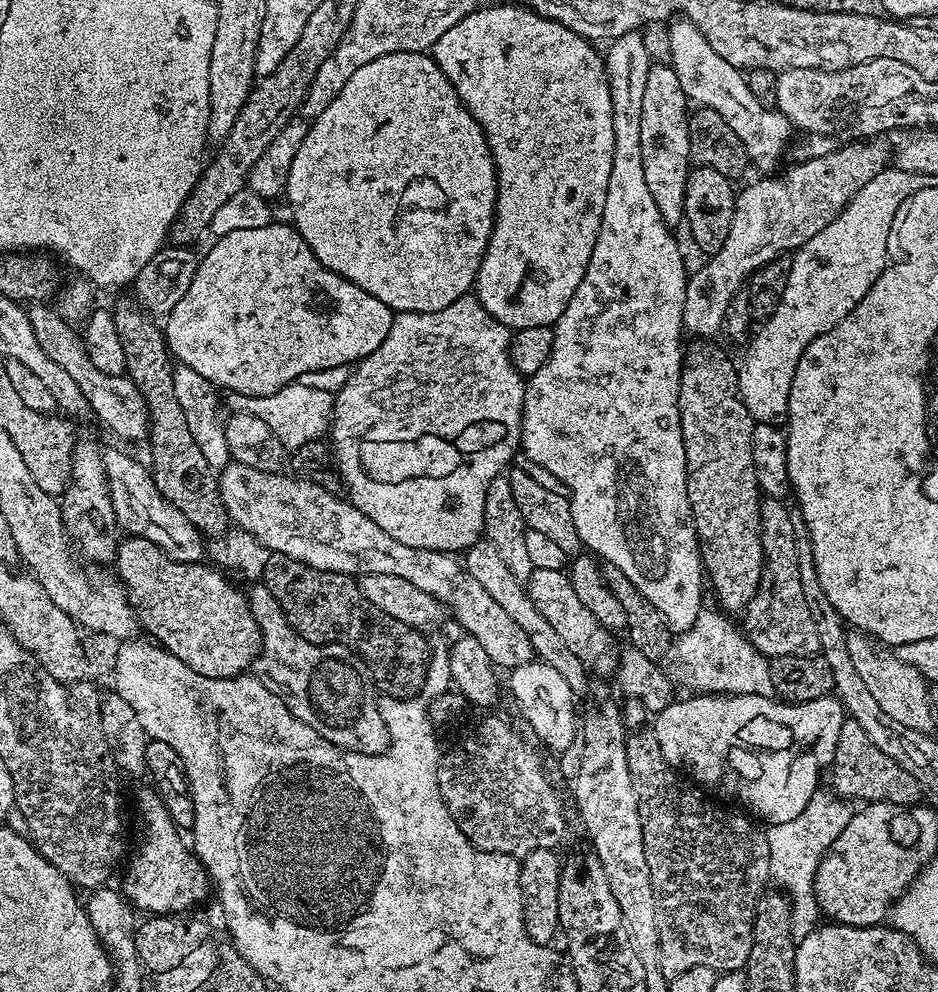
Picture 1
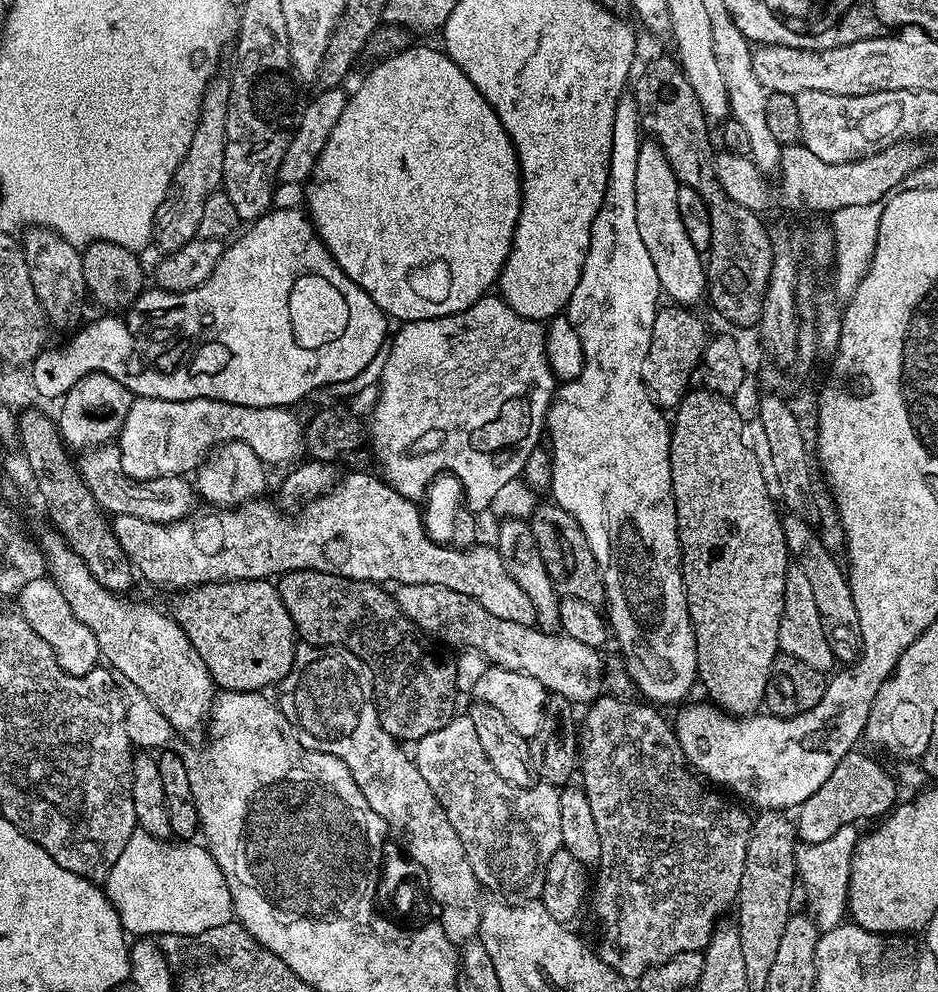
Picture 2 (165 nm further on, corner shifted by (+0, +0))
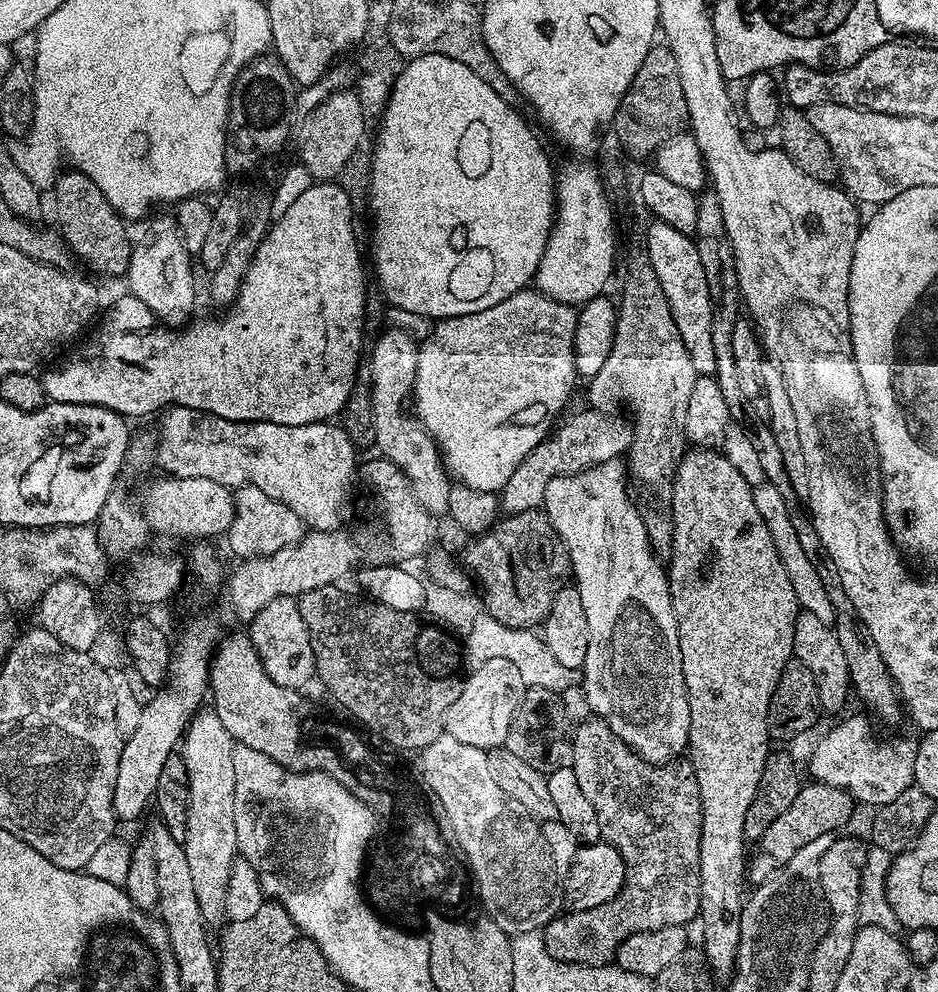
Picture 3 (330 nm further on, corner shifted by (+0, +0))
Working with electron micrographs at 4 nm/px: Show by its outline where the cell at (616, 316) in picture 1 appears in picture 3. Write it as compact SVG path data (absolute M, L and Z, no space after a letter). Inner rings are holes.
M619 459L607 460L604 464L598 464L588 469L587 472L575 472L569 476L556 476L546 486L542 510L550 518L554 530L560 535L564 544L568 547L568 553L572 558L571 575L574 577L574 586L582 594L582 606L586 609L586 622L590 626L590 646L586 646L586 662L582 669L582 687L584 686L584 700L593 717L605 720L614 730L614 734L633 748L638 755L651 764L667 764L675 761L676 756L688 747L688 731L690 730L690 702L686 694L686 682L682 674L682 650L678 638L678 622L672 605L672 595L668 585L668 574L663 563L656 561L652 553L652 540L648 537L648 528L640 517L640 512L628 501L629 485L626 483L626 468Z

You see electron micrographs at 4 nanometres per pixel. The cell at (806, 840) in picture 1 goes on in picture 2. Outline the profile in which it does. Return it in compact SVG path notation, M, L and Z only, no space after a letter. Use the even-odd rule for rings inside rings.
M847 824L826 838L826 842L804 844L796 850L796 870L799 883L809 892L808 904L812 921L821 932L829 932L845 923L848 916L848 887L850 886L850 866L856 849L858 828ZM857 831L857 832L856 832Z

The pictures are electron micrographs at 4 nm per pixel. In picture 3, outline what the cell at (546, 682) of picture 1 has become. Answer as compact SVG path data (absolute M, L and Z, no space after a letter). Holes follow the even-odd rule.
M495 658L473 671L464 681L462 695L450 706L444 719L447 735L482 749L499 748L505 743L512 719L526 691L523 675L506 658Z

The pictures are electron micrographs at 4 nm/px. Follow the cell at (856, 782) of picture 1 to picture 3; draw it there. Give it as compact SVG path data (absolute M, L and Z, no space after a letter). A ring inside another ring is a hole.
M808 782L801 787L798 798L794 798L794 806L786 810L786 814L778 814L774 822L764 831L760 841L755 845L756 853L751 853L746 864L746 876L753 885L766 882L774 870L782 870L802 846L814 842L814 838L832 836L839 833L844 823L852 816L854 801L849 792L843 792L841 788L835 788L829 784L817 784Z

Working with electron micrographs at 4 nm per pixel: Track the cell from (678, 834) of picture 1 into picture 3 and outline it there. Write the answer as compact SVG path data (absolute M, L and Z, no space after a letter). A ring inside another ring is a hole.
M587 718L575 725L573 731L574 758L572 769L578 777L578 786L582 786L582 791L586 793L586 799L594 805L594 810L598 813L598 826L603 843L614 846L618 854L622 854L622 862L626 866L626 878L622 890L610 902L602 906L594 906L590 910L581 912L565 911L559 916L555 916L548 924L544 925L542 935L544 938L544 948L556 960L561 960L567 964L587 964L589 966L599 966L615 961L618 946L626 938L630 938L639 932L650 932L658 930L662 926L685 926L691 925L691 920L695 921L700 915L700 843L702 842L702 798L698 790L698 778L694 774L691 763L669 762L667 764L651 764L641 758L633 748L617 738L614 730L605 720L599 718Z

